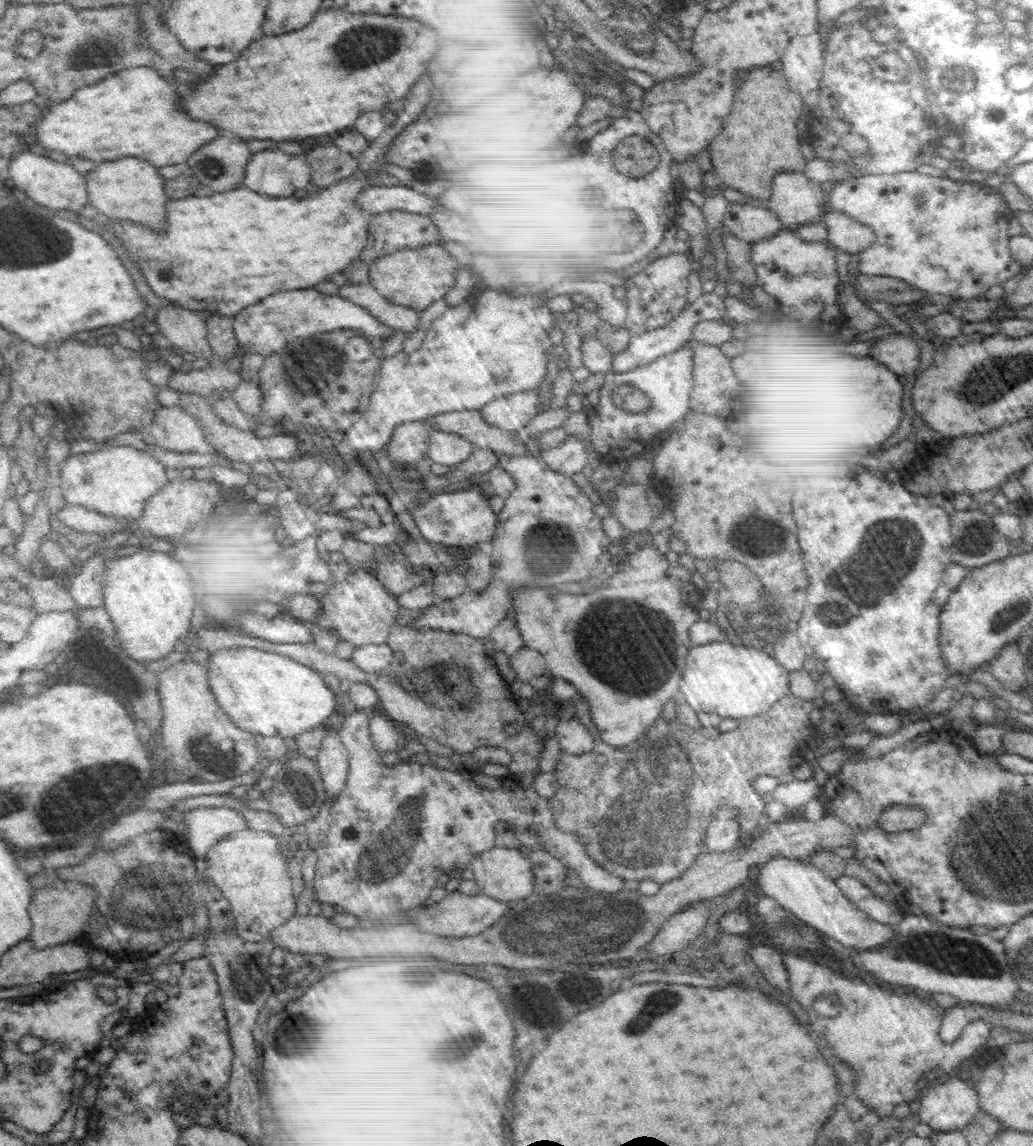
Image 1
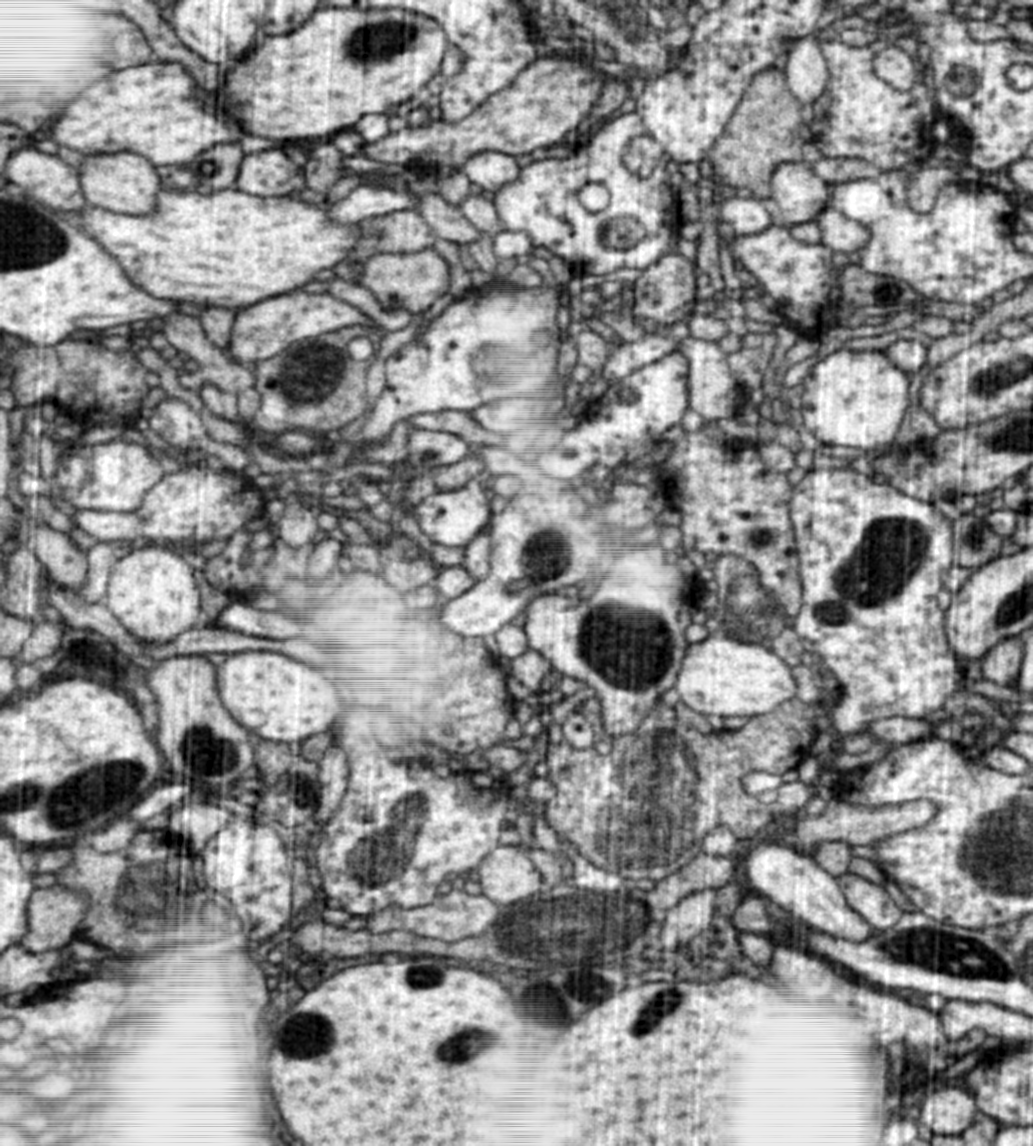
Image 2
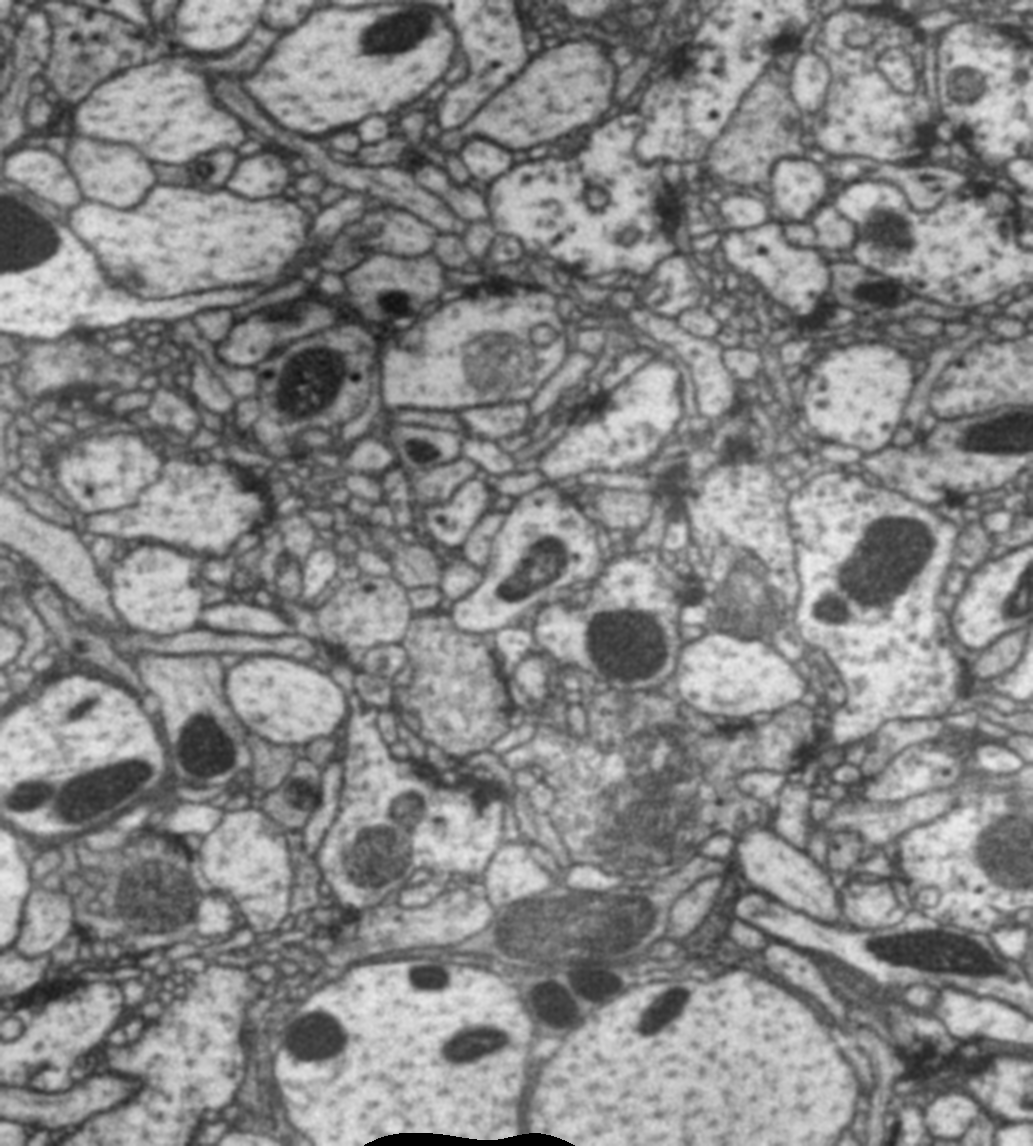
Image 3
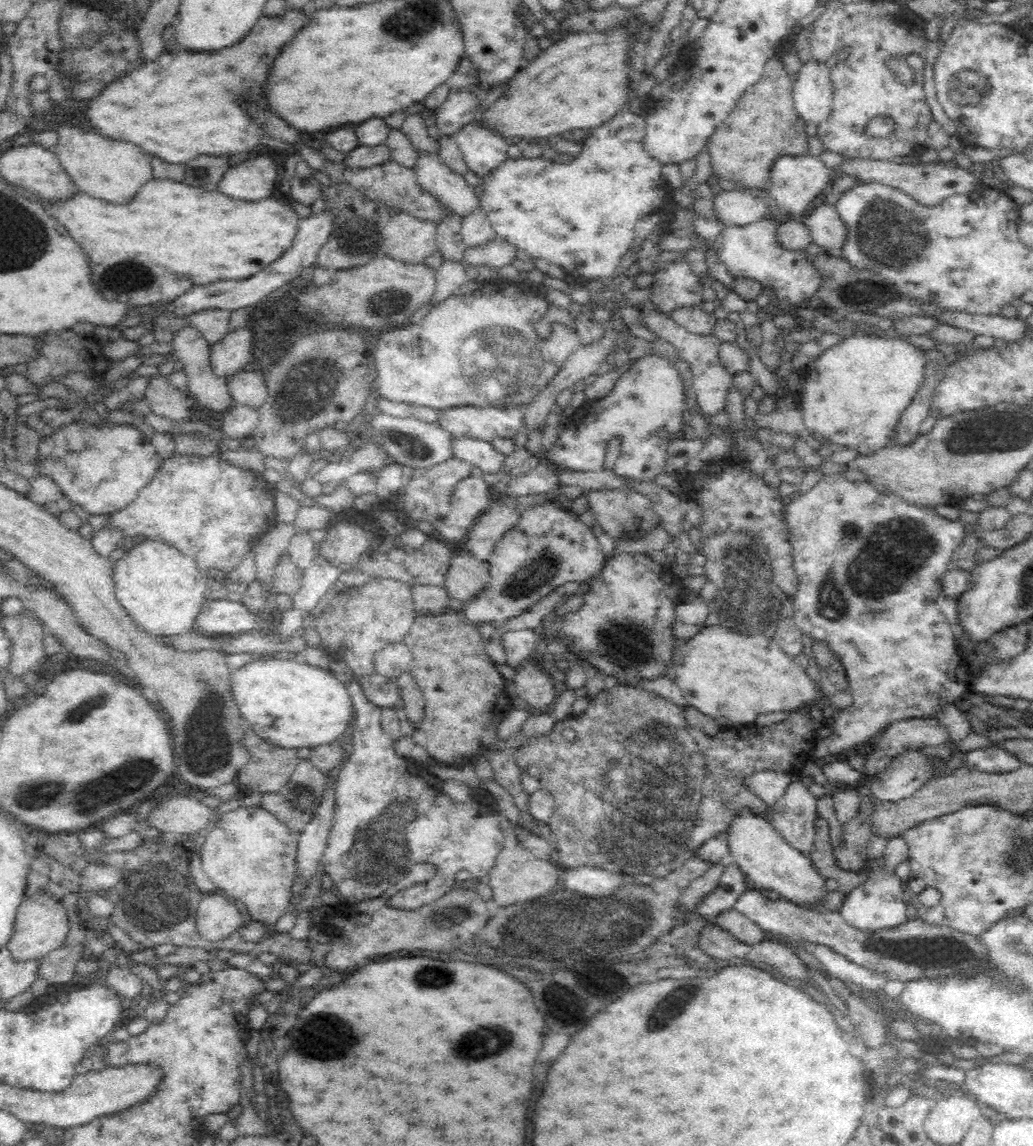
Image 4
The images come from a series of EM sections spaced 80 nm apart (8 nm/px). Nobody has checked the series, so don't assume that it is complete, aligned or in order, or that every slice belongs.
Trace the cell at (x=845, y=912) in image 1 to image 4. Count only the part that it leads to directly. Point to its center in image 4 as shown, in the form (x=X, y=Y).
(x=755, y=844)

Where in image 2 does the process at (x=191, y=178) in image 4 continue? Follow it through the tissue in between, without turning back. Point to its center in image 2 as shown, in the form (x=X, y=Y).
(x=218, y=167)

